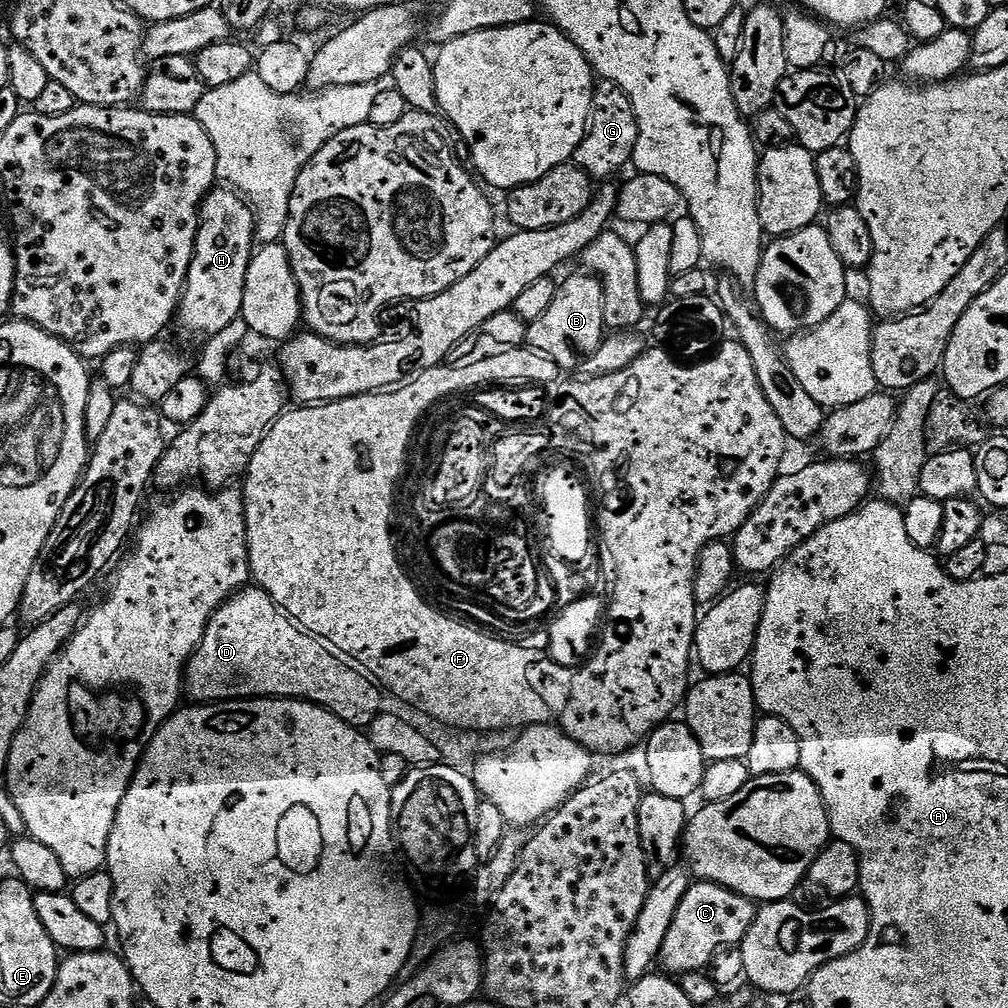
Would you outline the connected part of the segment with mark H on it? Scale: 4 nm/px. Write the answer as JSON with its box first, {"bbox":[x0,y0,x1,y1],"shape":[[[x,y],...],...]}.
{"bbox":[176,188,255,338],"shape":[[[214,188],[200,206],[199,228],[176,326],[184,334],[207,338],[229,327],[244,308],[245,278],[254,250],[255,213],[233,189]]]}

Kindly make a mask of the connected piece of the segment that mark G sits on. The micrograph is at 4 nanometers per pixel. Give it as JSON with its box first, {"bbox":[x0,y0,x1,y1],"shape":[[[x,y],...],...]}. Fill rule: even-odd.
{"bbox":[574,79,641,181],"shape":[[[601,79],[592,95],[588,133],[582,138],[574,157],[576,167],[597,181],[607,181],[615,172],[622,171],[631,162],[632,155],[635,152],[637,155],[641,144],[640,120],[634,114],[630,98],[616,85],[616,81]]]}

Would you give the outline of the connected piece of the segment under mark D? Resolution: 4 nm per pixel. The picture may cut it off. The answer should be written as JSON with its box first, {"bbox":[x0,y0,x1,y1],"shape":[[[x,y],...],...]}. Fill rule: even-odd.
{"bbox":[182,586,382,730],"shape":[[[245,586],[236,592],[210,618],[196,653],[188,659],[182,681],[183,691],[189,701],[196,704],[223,704],[226,700],[254,700],[279,698],[282,700],[307,700],[328,712],[333,712],[351,728],[367,730],[380,713],[382,689],[368,673],[350,660],[332,651],[323,640],[308,635],[293,624],[276,603],[263,590]]]}

